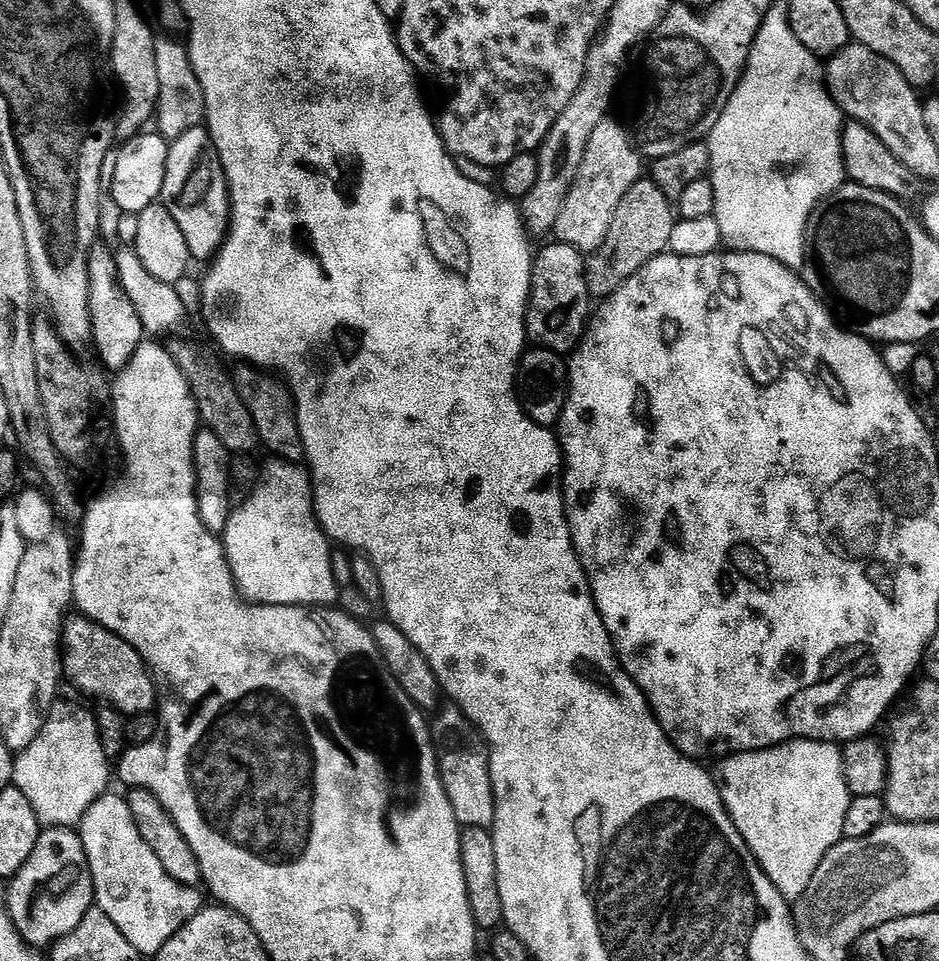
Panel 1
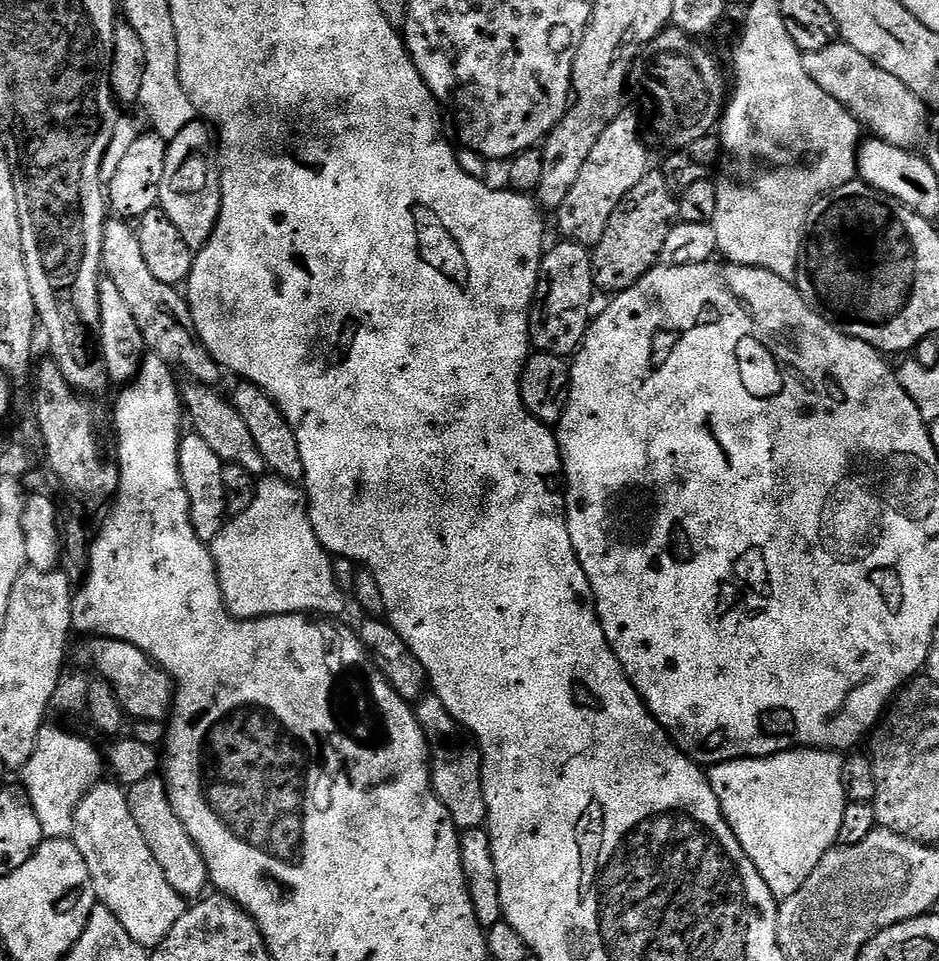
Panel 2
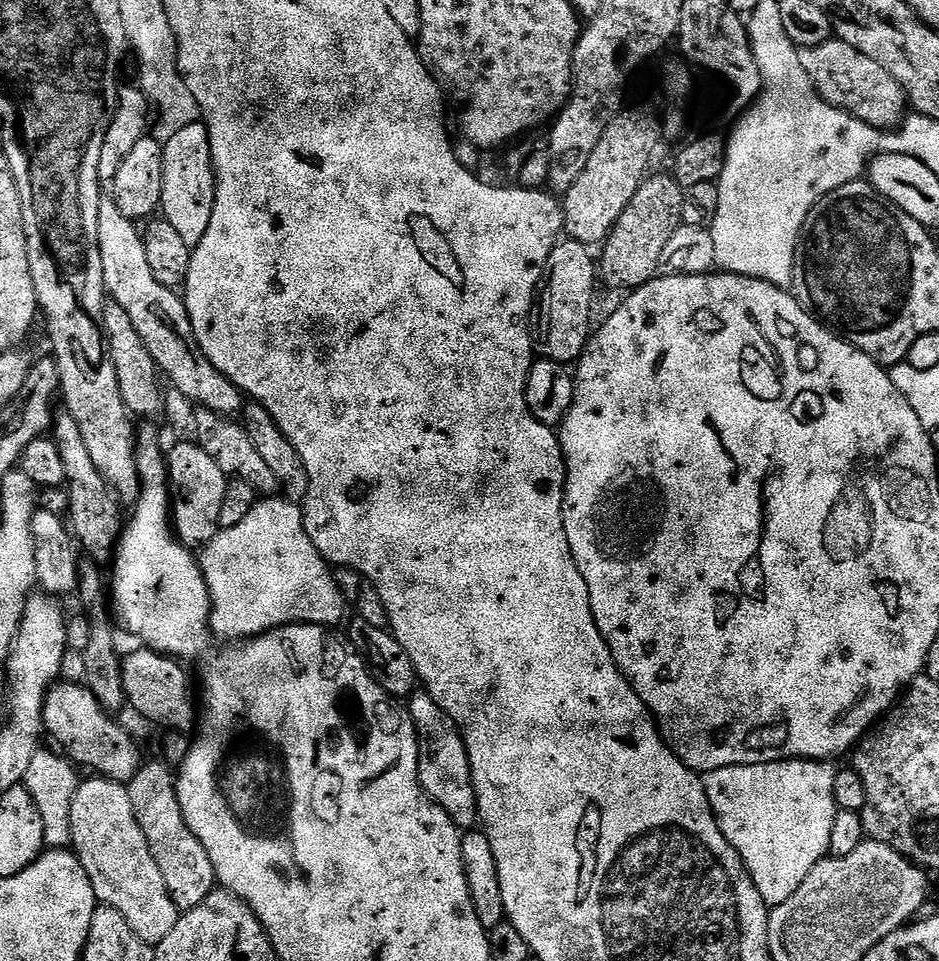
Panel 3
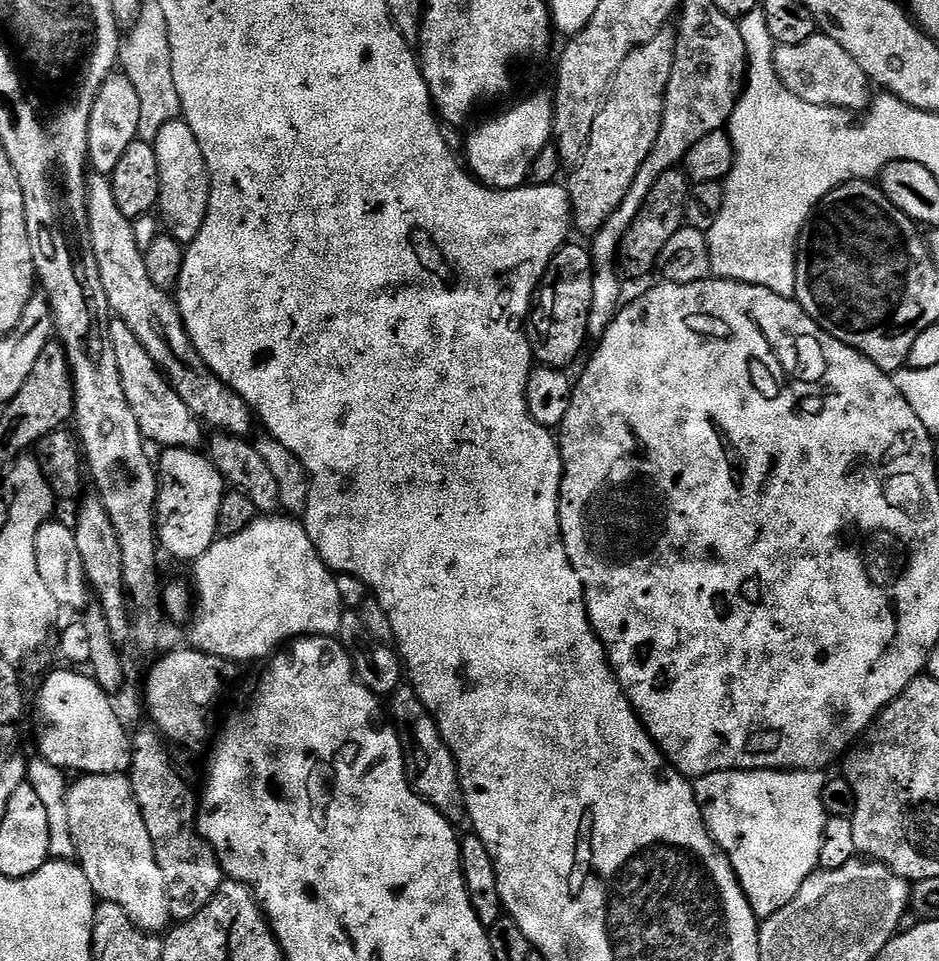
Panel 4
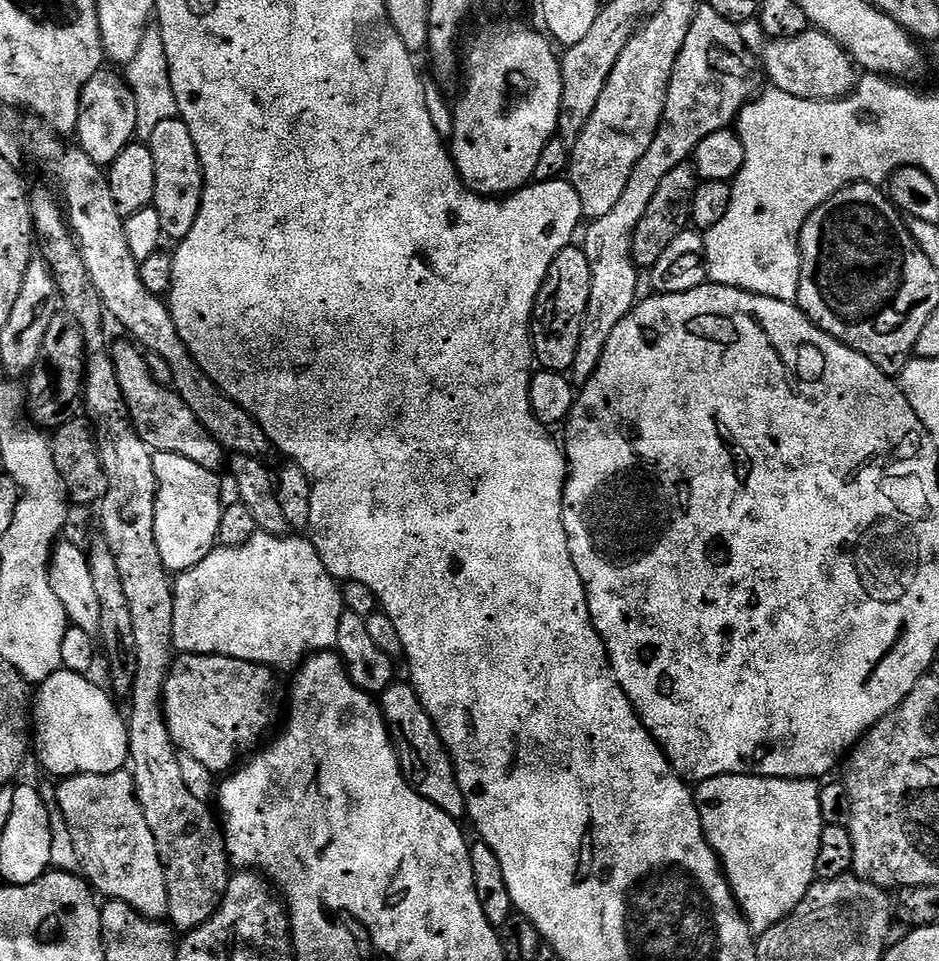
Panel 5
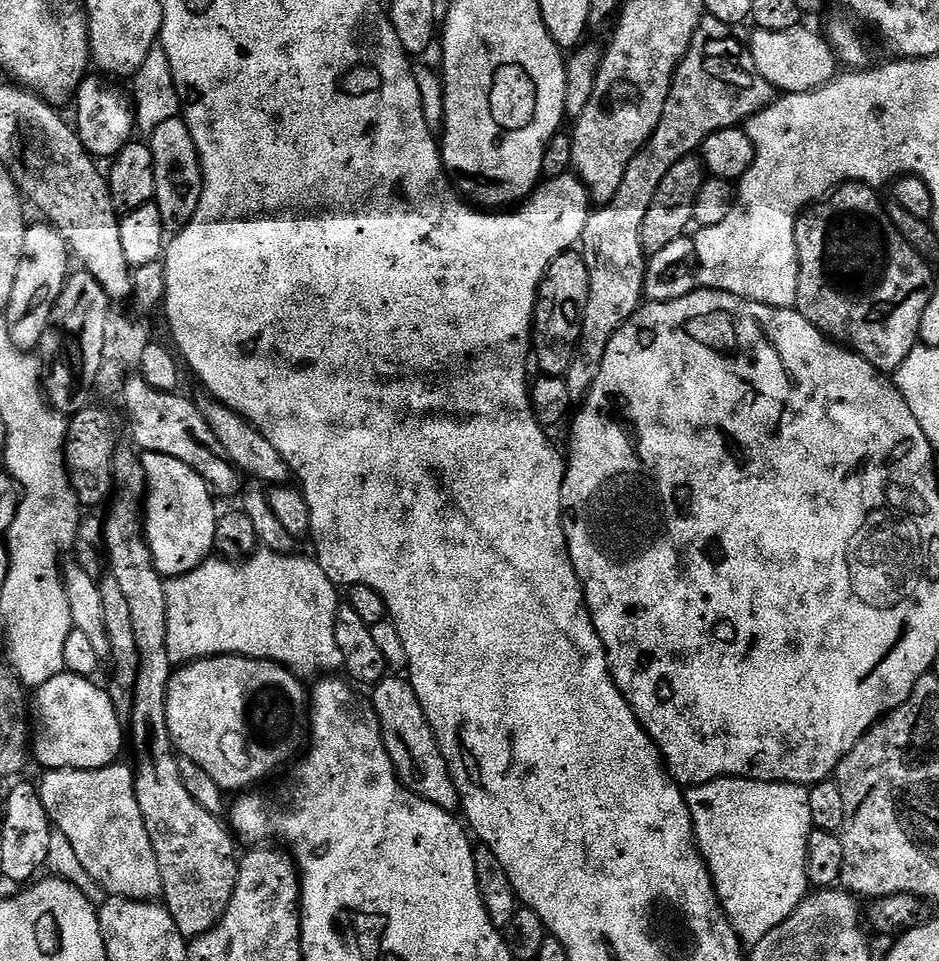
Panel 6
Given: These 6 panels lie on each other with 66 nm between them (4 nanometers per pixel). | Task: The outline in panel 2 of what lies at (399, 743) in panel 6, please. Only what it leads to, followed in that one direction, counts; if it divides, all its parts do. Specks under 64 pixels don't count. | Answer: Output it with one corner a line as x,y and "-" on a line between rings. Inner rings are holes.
428,694
419,701
420,722
424,735
428,737
430,753
430,771
432,773
432,788
442,806
450,814
457,829
482,828
488,823
486,798
482,794
480,781
480,754
471,739
464,740
465,733
459,724
451,718
446,718
442,702
434,694

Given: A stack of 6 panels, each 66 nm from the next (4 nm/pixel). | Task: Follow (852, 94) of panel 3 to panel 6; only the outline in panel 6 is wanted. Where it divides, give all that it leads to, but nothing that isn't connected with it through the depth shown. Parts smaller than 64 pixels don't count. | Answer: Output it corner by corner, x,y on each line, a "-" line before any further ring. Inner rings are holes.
807,26
790,30
753,31
750,54
754,58
754,66
758,66
758,74
770,82
773,89
780,94
794,92
817,92
837,79
838,61
831,44
823,35
811,32

